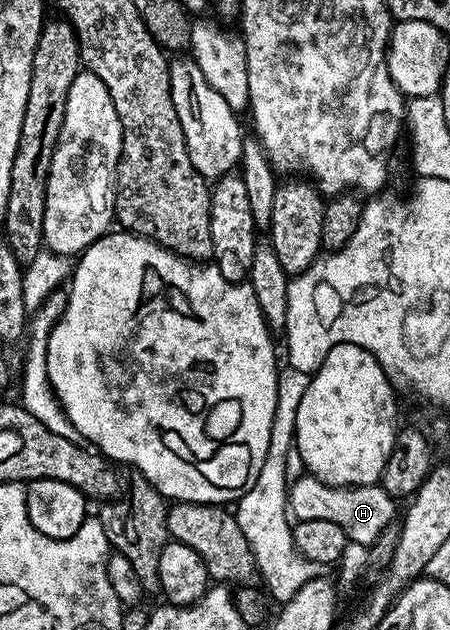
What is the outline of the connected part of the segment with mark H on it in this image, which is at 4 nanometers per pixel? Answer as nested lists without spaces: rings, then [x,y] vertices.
[[[304,473],[288,487],[288,509],[296,521],[334,521],[353,544],[371,545],[380,534],[393,526],[397,500],[379,485],[371,487],[331,487]]]

